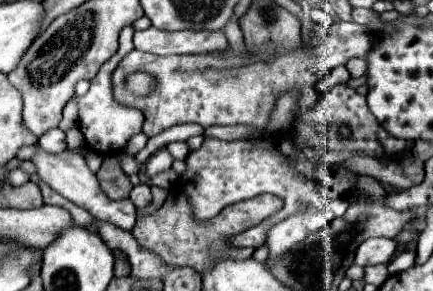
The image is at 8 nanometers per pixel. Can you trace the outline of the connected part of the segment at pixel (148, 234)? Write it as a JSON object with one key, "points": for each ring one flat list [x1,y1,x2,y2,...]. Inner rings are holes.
{"points":[[170,193,168,199,164,201,164,205,140,219,134,229,132,229,132,237,138,241,140,247,144,249,150,249,156,257,160,257,168,267,192,267,196,269,200,275,204,275,208,269,212,269,218,261,216,257,212,259,208,255,208,251,218,249,218,259,234,259,234,261,240,261,240,259,248,259,252,257,254,249,236,249,236,247,230,247,226,243,226,237,232,237,244,229,250,229,254,225,258,225,262,219,266,219,268,215,272,215,274,211,278,211,282,207,280,199,274,197,274,195,258,195,254,199,248,199,248,201,240,201,240,203,234,203,234,205,228,205,226,209,222,209,222,213,218,217,214,217,212,221,204,225,196,223,192,219,192,213,190,213,190,203,186,199,186,195,182,193]]}

